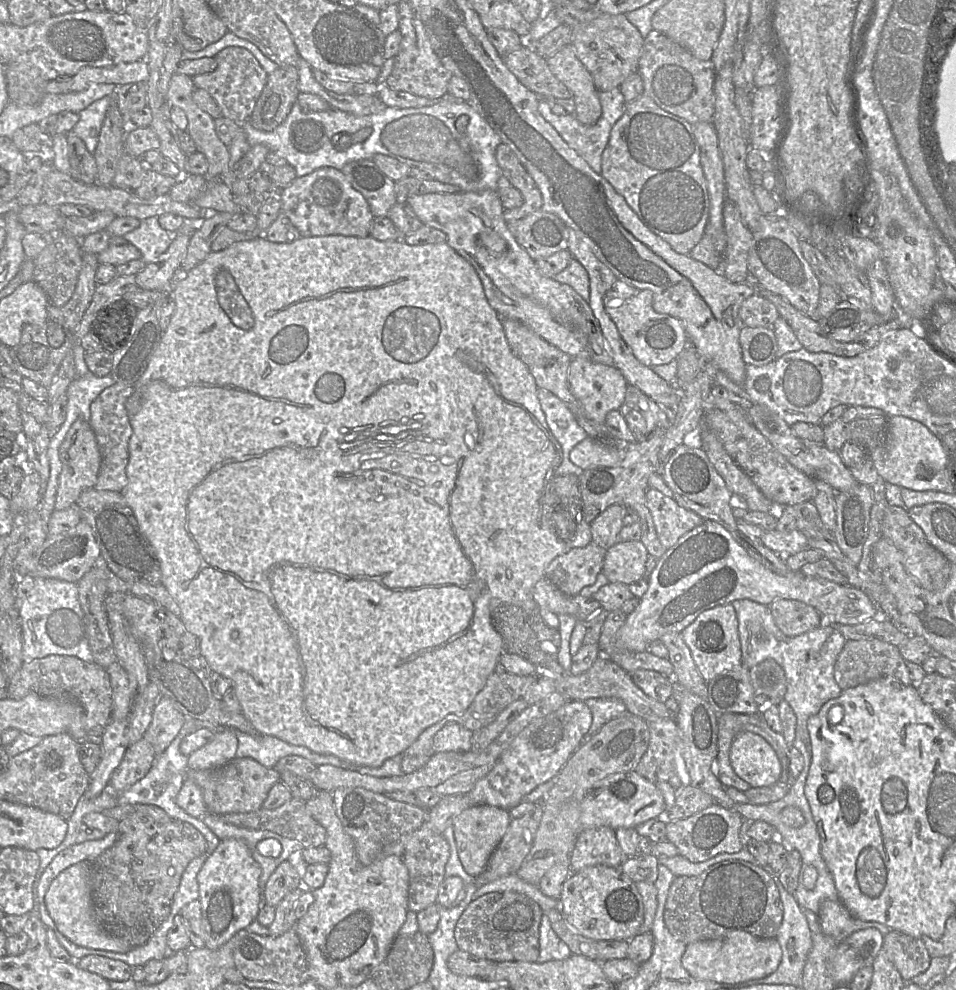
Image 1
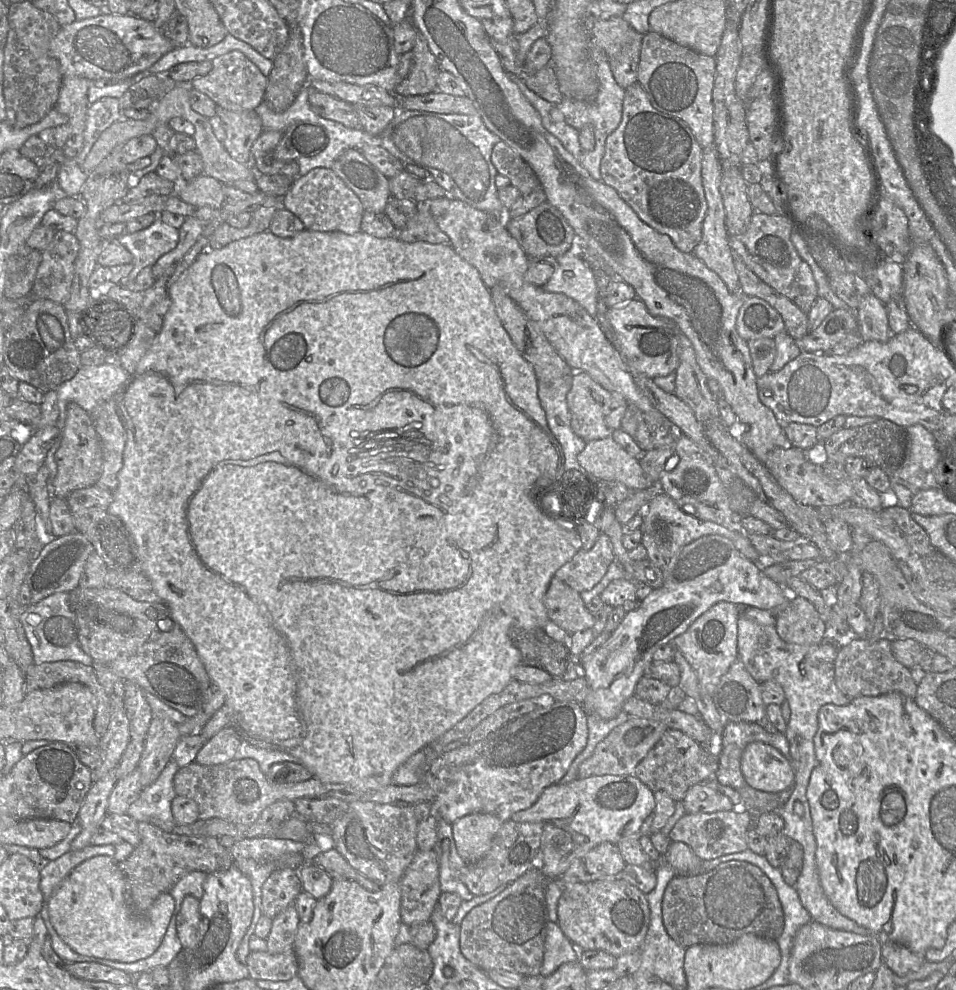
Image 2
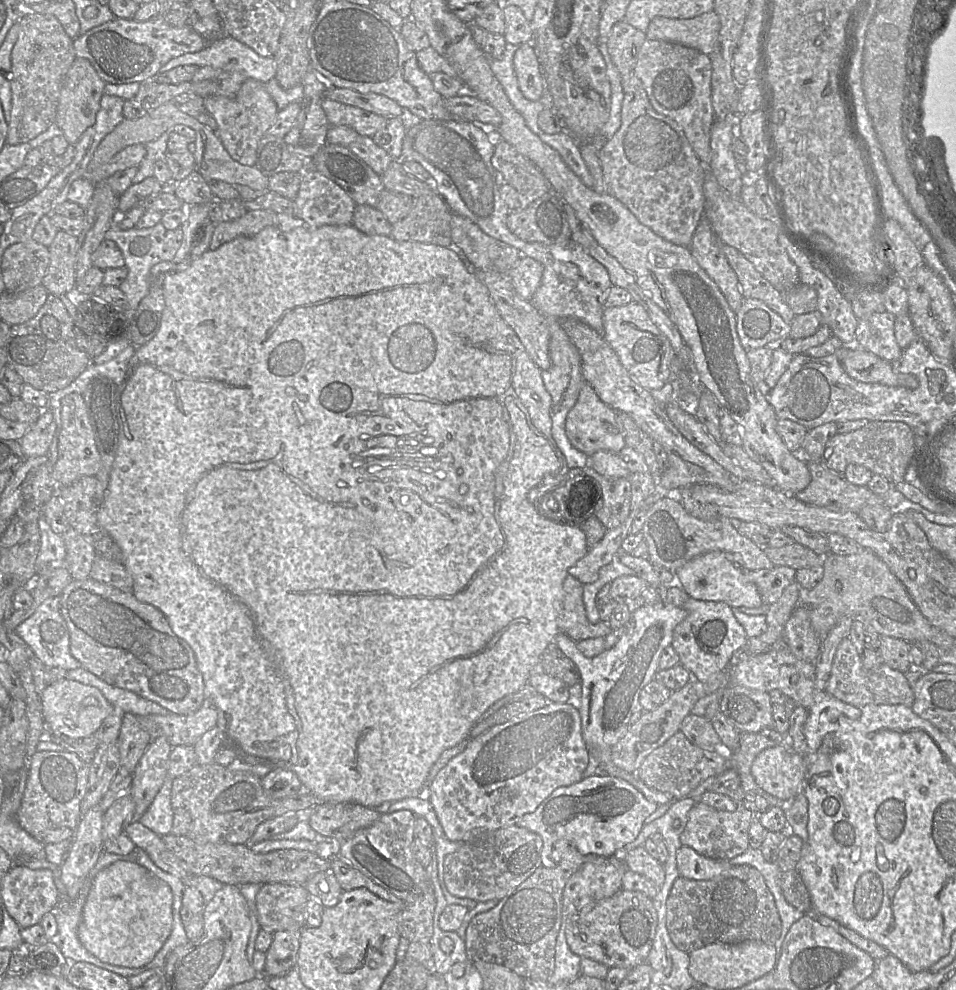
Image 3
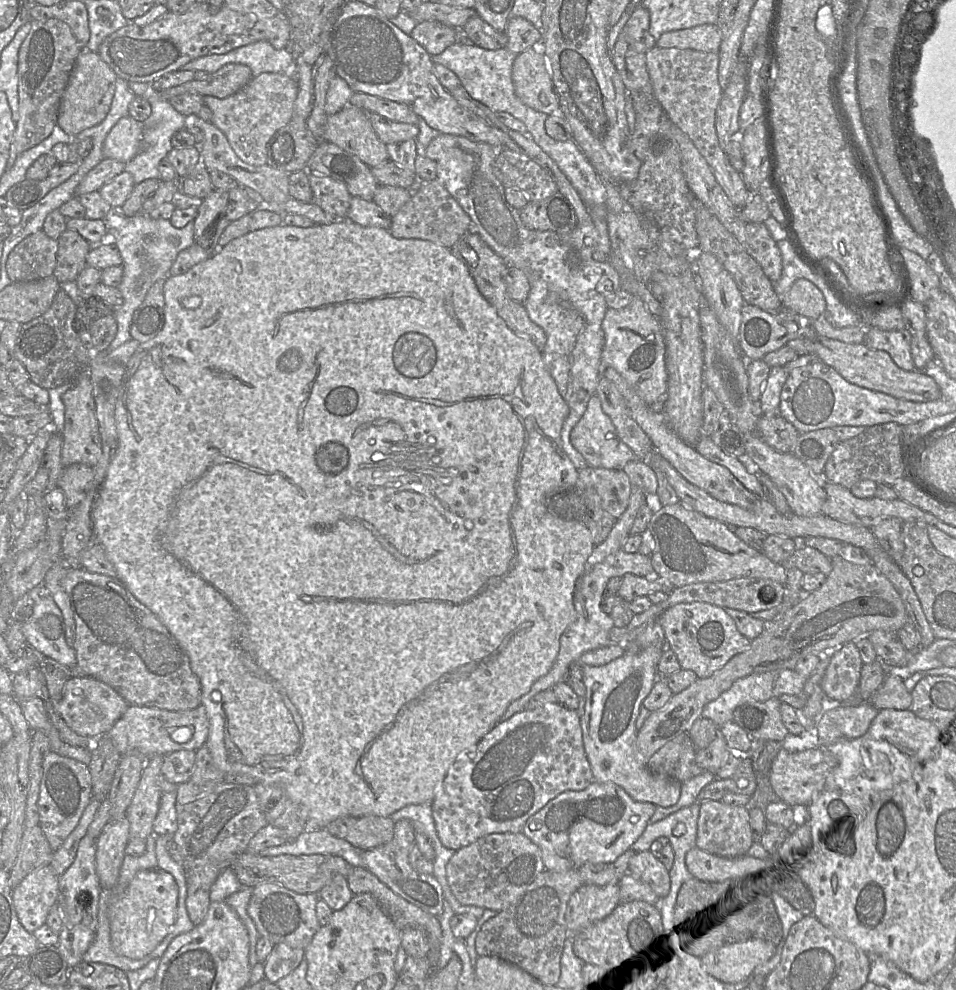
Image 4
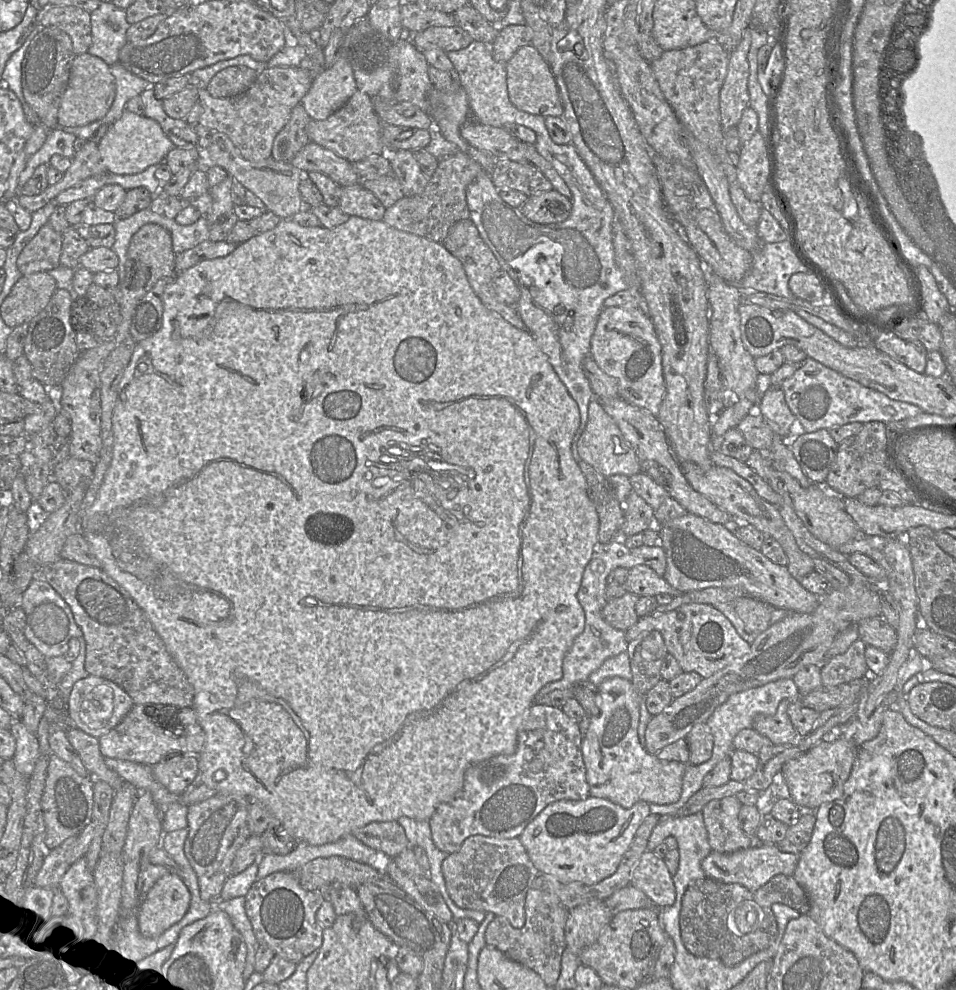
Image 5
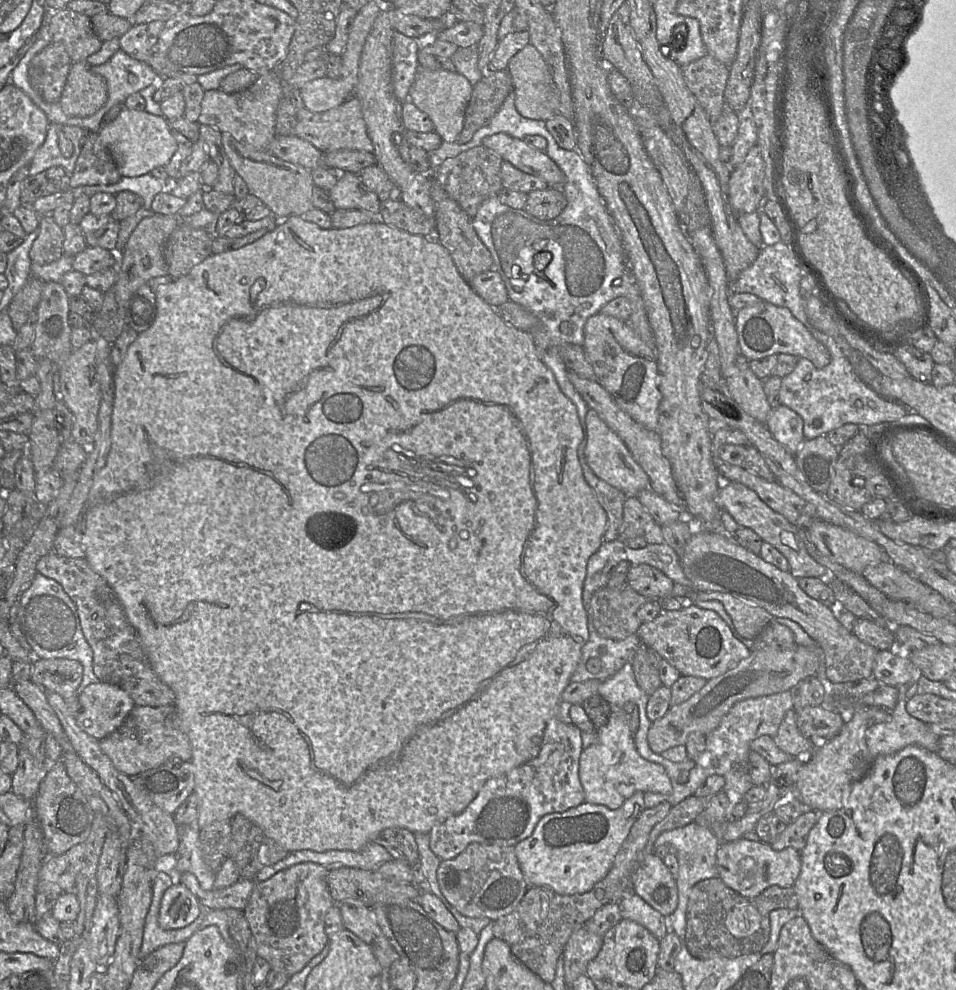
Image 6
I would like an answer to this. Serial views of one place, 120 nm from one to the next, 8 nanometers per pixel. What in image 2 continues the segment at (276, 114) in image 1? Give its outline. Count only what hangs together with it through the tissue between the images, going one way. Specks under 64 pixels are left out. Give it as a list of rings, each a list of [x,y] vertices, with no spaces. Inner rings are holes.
[[[289,25],[289,38],[273,60],[264,102],[274,112],[287,110],[310,78],[305,64],[303,36],[297,25]]]

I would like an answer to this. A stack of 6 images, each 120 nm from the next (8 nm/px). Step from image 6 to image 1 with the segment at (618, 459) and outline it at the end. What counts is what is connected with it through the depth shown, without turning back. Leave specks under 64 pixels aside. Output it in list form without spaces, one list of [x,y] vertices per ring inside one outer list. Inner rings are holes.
[[[573,357],[568,370],[568,385],[571,393],[581,403],[586,416],[604,424],[606,415],[612,410],[619,410],[623,405],[628,383],[614,365],[595,363],[584,357]]]

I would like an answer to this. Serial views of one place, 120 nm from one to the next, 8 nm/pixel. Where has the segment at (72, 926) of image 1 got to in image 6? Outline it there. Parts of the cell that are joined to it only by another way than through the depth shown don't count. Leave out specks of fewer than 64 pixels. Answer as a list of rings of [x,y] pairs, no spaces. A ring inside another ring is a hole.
[[[175,881],[161,900],[158,923],[164,930],[183,928],[200,914],[202,906],[195,895],[182,883]]]

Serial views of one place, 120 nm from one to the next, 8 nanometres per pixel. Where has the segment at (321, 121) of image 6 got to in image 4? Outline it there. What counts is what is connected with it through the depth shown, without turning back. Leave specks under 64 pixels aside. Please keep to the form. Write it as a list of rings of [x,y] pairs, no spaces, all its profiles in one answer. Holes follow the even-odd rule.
[[[350,104],[328,116],[322,141],[336,144],[370,168],[389,160],[387,145],[375,133],[368,112]]]

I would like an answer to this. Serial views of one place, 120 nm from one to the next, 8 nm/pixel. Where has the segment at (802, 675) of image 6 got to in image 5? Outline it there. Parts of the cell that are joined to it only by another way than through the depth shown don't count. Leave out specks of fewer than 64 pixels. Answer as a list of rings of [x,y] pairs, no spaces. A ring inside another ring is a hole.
[[[851,581],[843,589],[831,589],[827,594],[819,597],[819,604],[811,613],[789,612],[784,619],[771,624],[768,629],[761,632],[750,644],[751,648],[747,654],[734,660],[712,676],[703,678],[696,688],[674,699],[660,714],[653,716],[645,731],[645,750],[655,754],[665,746],[679,739],[685,739],[696,724],[706,723],[715,709],[732,694],[763,686],[775,680],[792,678],[801,668],[807,665],[821,665],[824,662],[826,652],[841,631],[851,625],[857,625],[864,619],[879,616],[881,616],[881,599],[878,591],[873,586],[856,581]]]

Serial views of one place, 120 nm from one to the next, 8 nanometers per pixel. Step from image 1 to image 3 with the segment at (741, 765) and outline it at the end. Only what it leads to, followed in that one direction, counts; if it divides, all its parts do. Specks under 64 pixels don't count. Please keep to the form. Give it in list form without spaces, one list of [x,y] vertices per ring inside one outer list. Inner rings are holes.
[[[785,745],[766,748],[757,755],[751,766],[756,784],[783,801],[792,801],[798,793],[804,792],[807,771],[804,755]]]

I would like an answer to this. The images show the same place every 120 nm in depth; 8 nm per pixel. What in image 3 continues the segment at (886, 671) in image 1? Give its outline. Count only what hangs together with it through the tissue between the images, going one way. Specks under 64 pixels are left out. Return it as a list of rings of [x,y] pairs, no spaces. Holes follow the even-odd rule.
[[[848,637],[844,638],[837,648],[826,692],[858,708],[870,704],[912,707],[914,703],[914,691],[906,674],[891,668],[885,663],[882,663],[877,669],[865,669],[860,654]]]

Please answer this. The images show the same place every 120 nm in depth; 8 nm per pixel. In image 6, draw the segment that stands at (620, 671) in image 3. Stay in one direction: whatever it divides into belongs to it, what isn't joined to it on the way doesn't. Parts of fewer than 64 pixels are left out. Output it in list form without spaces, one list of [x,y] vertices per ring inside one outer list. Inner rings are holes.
[[[613,708],[607,724],[595,733],[595,742],[582,749],[579,758],[579,779],[586,802],[615,810],[638,791],[660,794],[672,792],[672,784],[665,769],[660,764],[644,759],[636,750],[624,708]]]

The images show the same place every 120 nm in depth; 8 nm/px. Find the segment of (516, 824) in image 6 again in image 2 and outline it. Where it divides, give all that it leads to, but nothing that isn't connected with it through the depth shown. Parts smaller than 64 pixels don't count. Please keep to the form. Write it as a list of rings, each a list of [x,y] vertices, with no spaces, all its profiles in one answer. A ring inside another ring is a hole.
[[[555,701],[547,707],[537,707],[522,717],[514,719],[487,738],[483,753],[472,763],[458,768],[446,787],[432,801],[440,819],[453,824],[459,818],[473,813],[489,813],[503,822],[521,810],[530,808],[547,787],[559,783],[576,756],[583,751],[588,740],[588,714],[582,704],[572,701]]]

